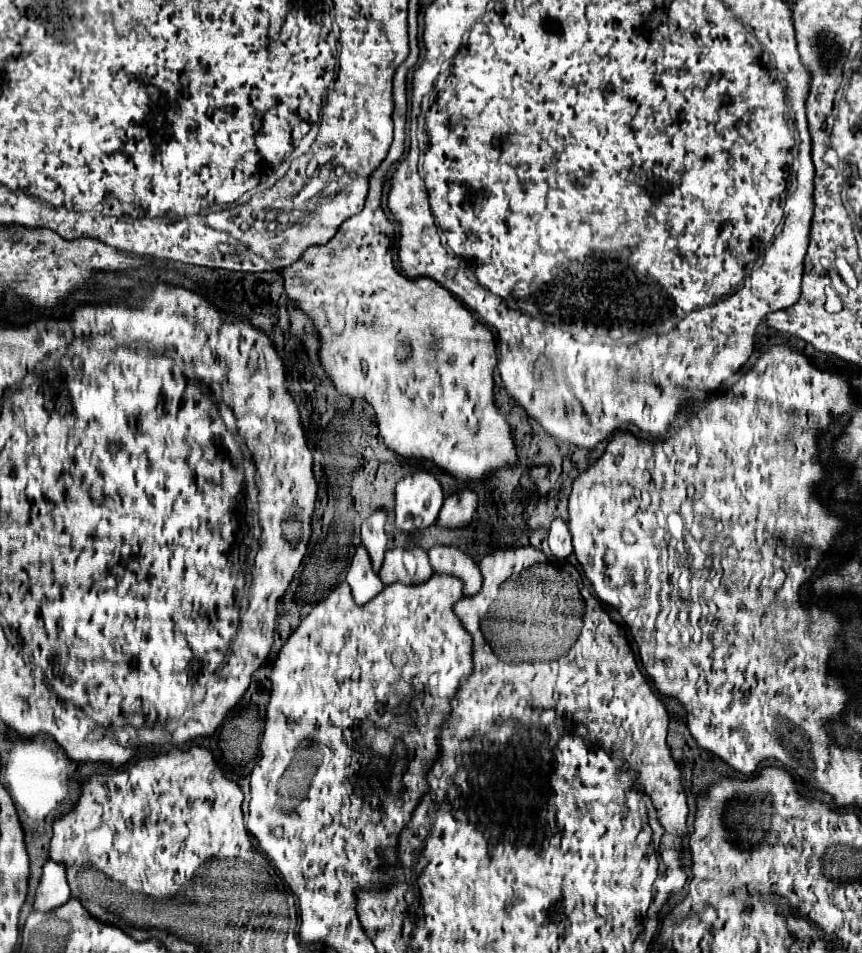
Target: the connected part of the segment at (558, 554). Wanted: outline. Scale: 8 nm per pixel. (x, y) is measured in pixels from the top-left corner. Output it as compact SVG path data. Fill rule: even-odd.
M556 518L552 522L550 534L548 534L548 544L550 544L554 558L558 558L558 560L564 560L572 554L572 536L570 536L568 524L562 518Z

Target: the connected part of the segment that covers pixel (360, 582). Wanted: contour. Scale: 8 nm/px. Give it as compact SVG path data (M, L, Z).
M364 548L356 550L356 554L354 554L352 562L350 562L348 574L346 574L346 582L348 582L350 590L352 590L354 602L358 606L364 606L368 600L378 596L378 592L382 592L382 588L384 588L378 574L372 572L370 558L368 558Z

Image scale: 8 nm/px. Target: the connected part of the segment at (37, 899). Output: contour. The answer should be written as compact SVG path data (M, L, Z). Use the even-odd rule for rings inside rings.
M48 860L42 868L42 878L40 884L36 886L36 894L34 894L34 910L38 912L50 912L62 904L66 904L66 900L70 900L70 888L66 884L66 870L62 864L56 864L52 860Z

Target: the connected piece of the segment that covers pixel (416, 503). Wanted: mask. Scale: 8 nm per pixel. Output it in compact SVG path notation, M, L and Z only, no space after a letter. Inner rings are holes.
M416 472L398 482L394 494L396 528L404 534L432 526L444 504L440 482L430 472Z

